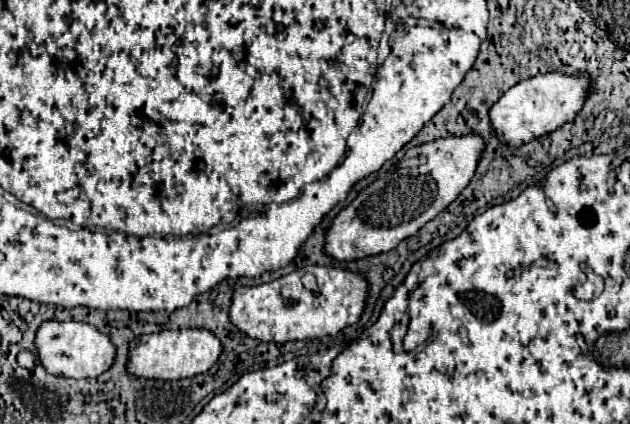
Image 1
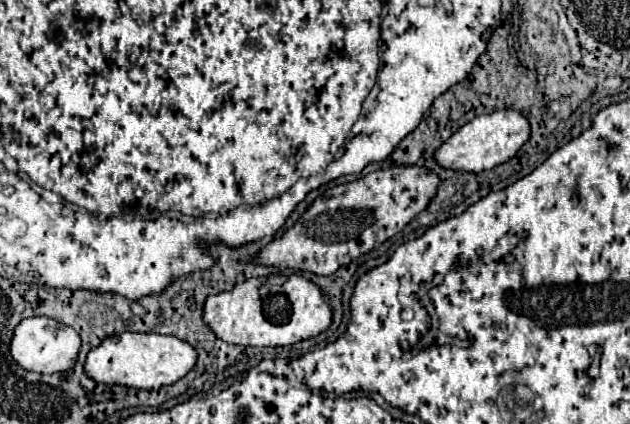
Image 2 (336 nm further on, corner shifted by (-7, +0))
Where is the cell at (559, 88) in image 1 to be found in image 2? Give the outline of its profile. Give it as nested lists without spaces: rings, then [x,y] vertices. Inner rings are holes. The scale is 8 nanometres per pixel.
[[[499,109],[487,115],[479,115],[467,125],[463,125],[457,133],[453,133],[447,139],[447,145],[441,145],[435,159],[439,165],[449,169],[461,169],[461,171],[485,171],[493,169],[517,155],[517,151],[523,147],[523,143],[531,137],[531,125],[527,117],[517,109]]]

